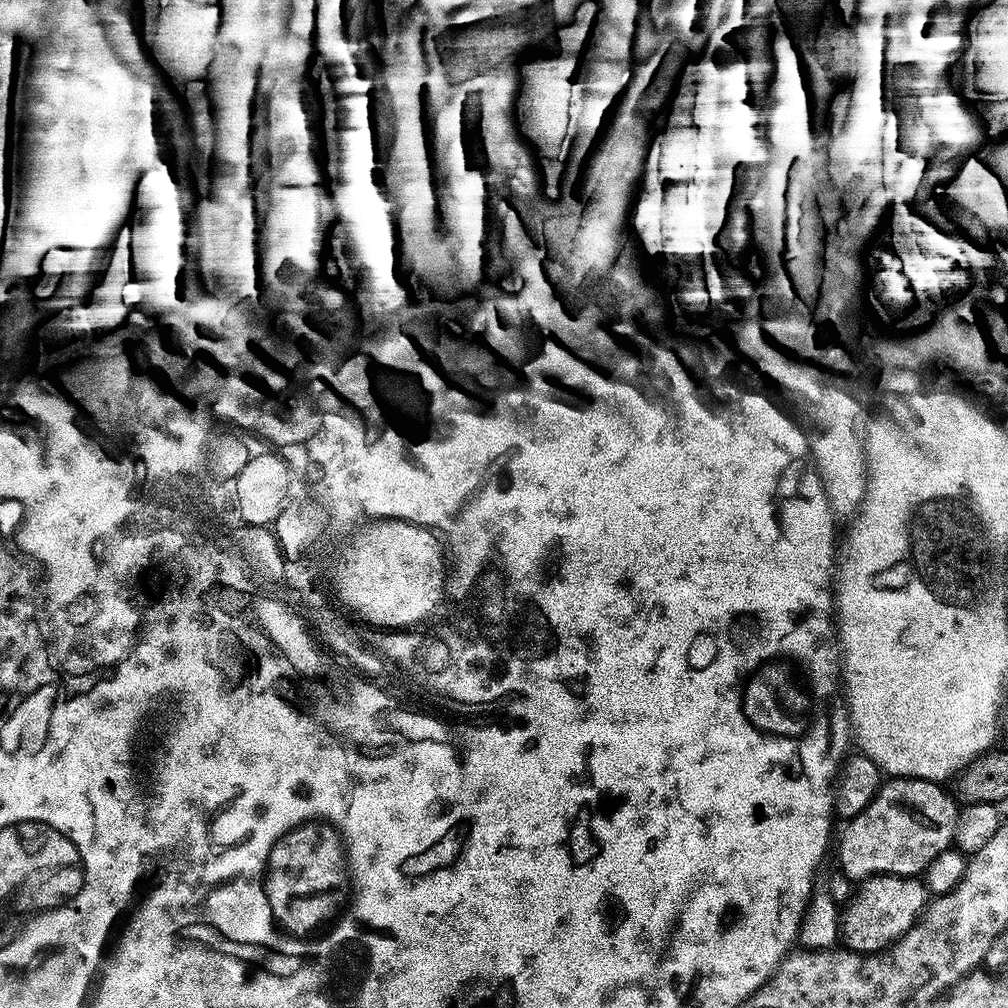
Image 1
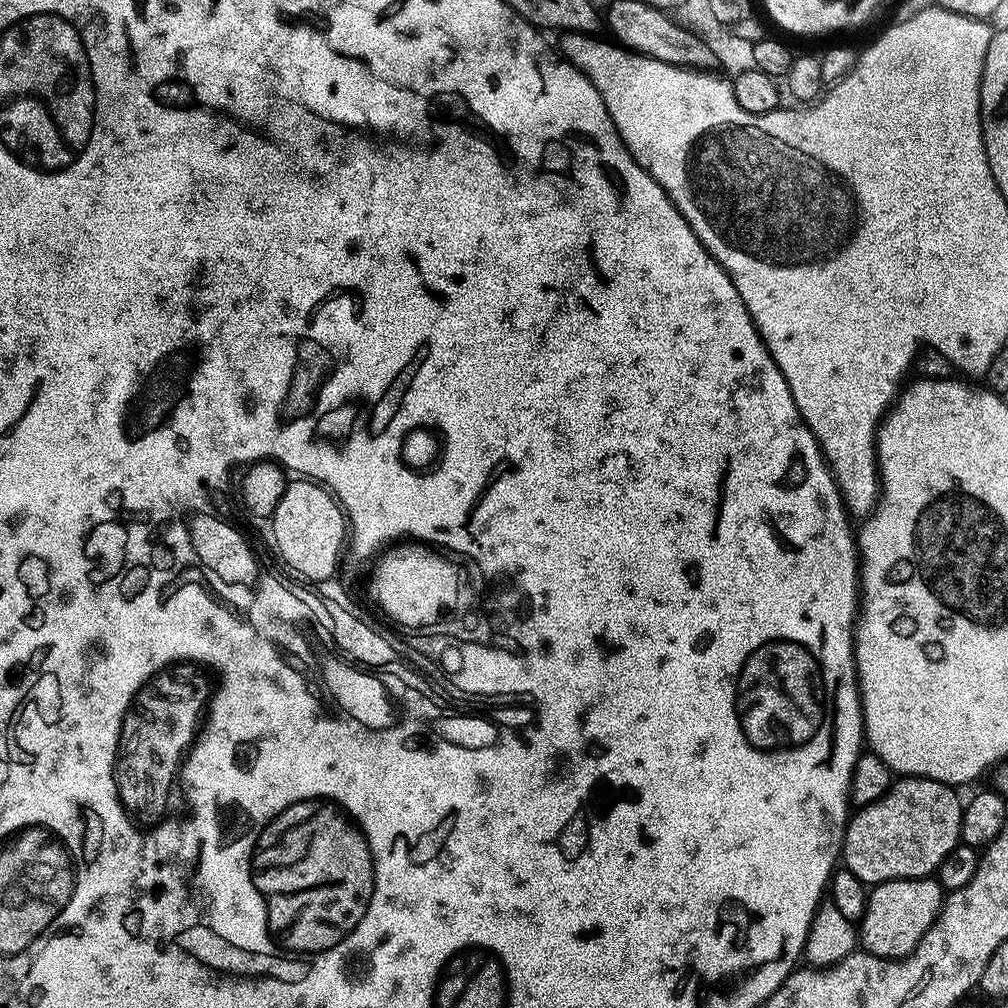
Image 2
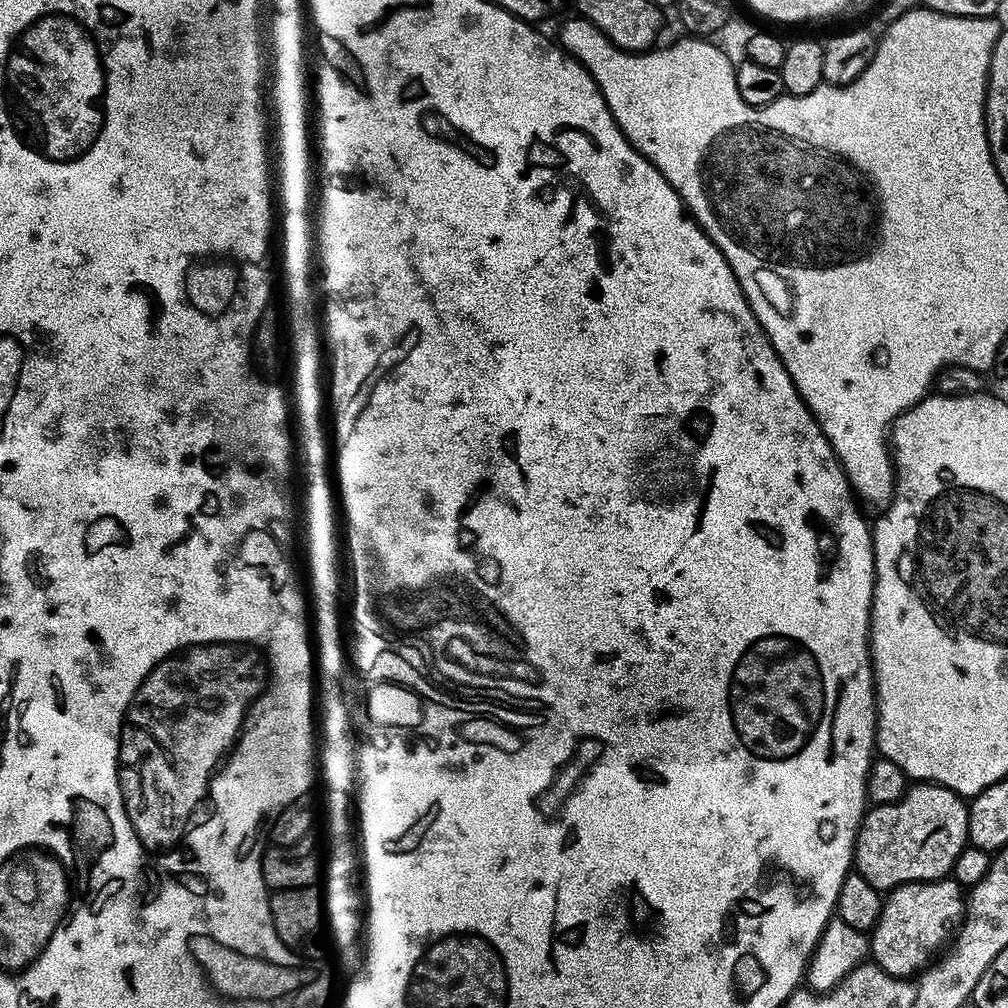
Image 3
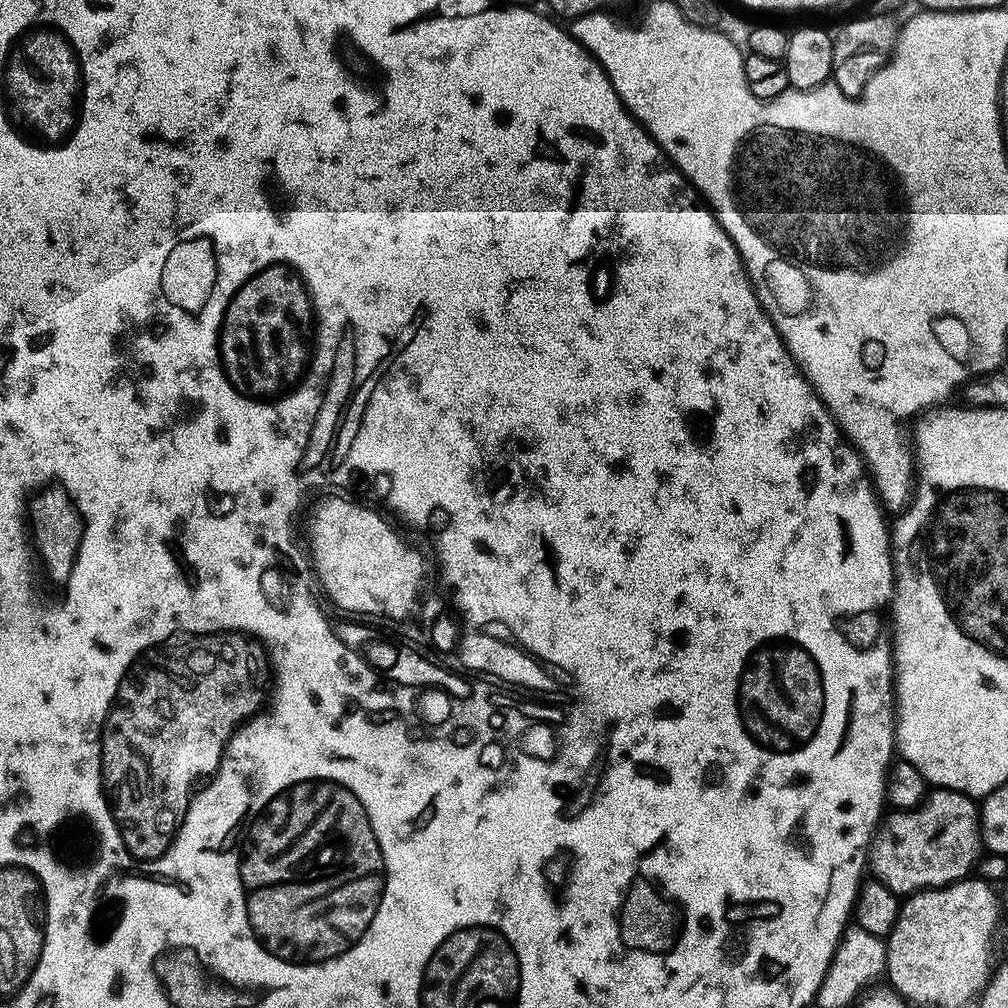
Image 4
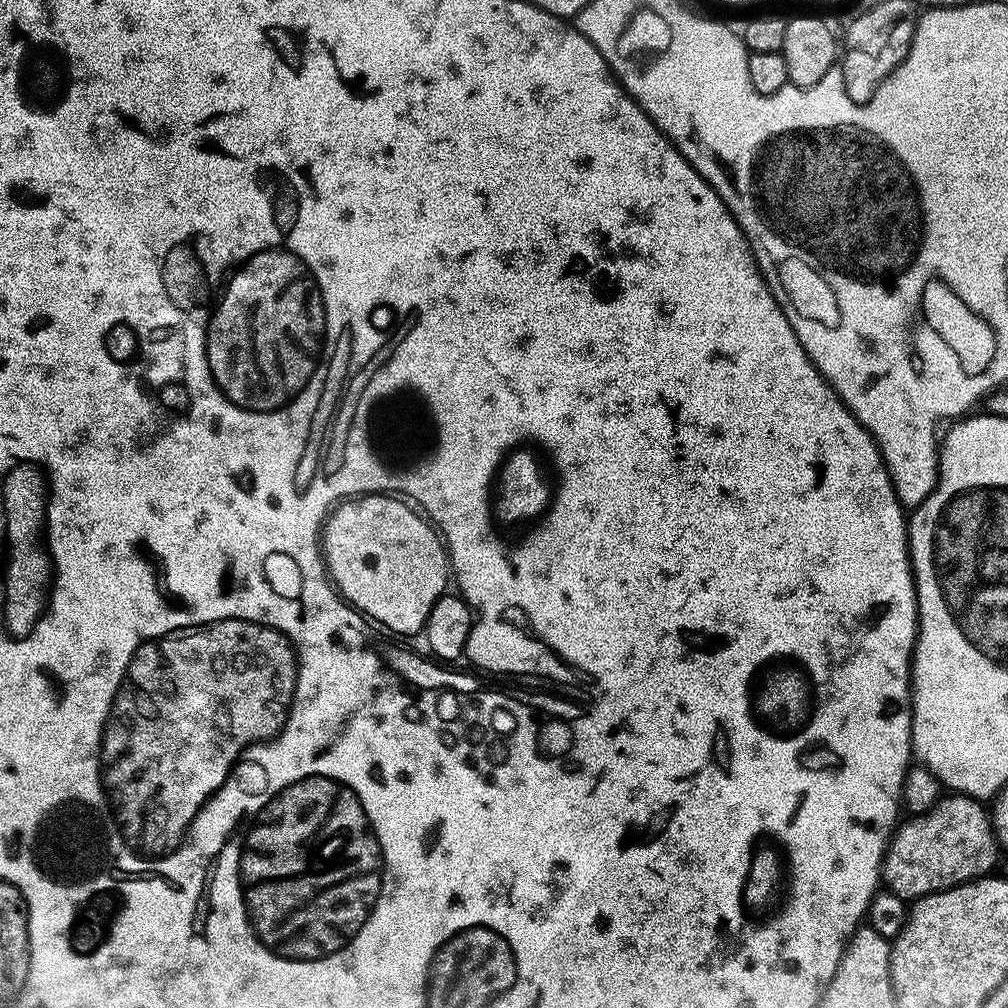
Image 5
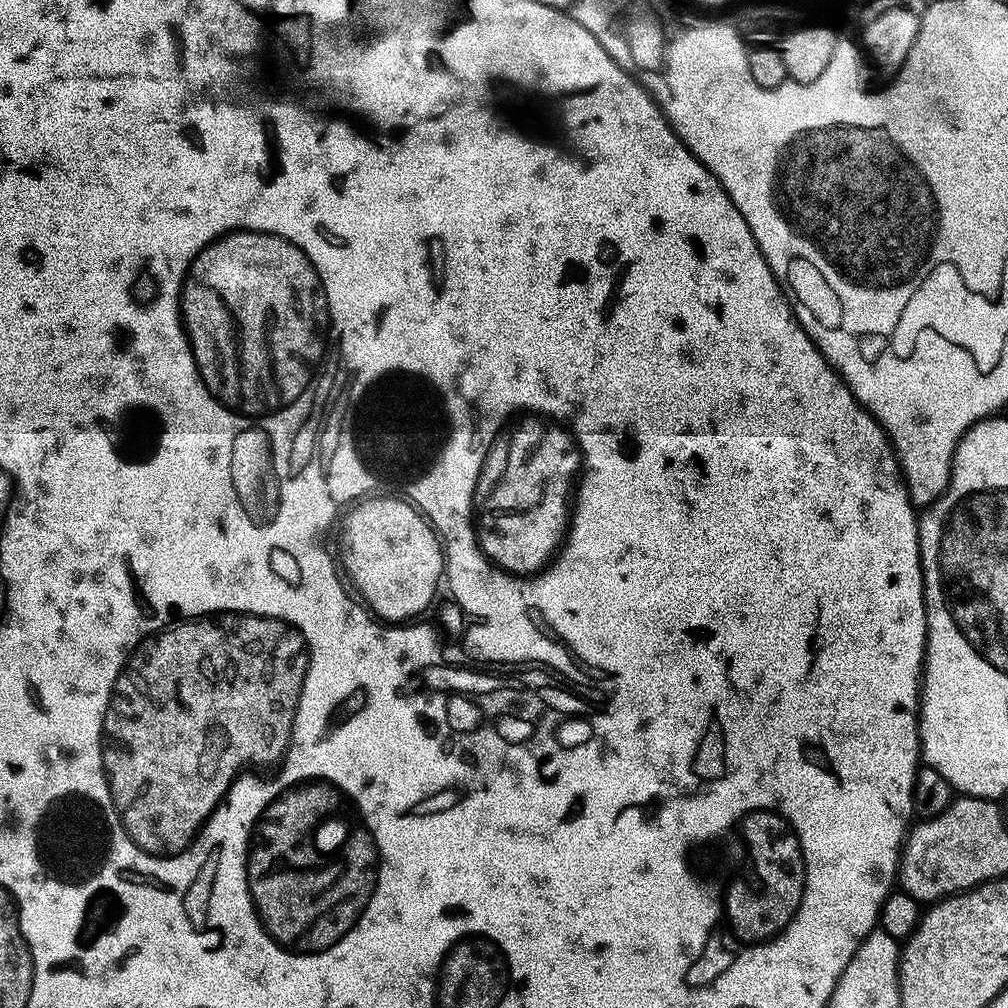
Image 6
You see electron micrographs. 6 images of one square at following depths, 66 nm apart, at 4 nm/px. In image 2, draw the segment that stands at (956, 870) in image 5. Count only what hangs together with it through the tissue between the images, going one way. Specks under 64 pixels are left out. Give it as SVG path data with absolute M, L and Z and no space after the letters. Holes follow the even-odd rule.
M900 778L892 789L878 802L861 808L849 819L848 833L844 836L842 864L847 872L854 874L863 884L875 886L891 880L927 880L940 871L942 862L956 849L963 834L965 805L955 787L937 780L923 778Z

